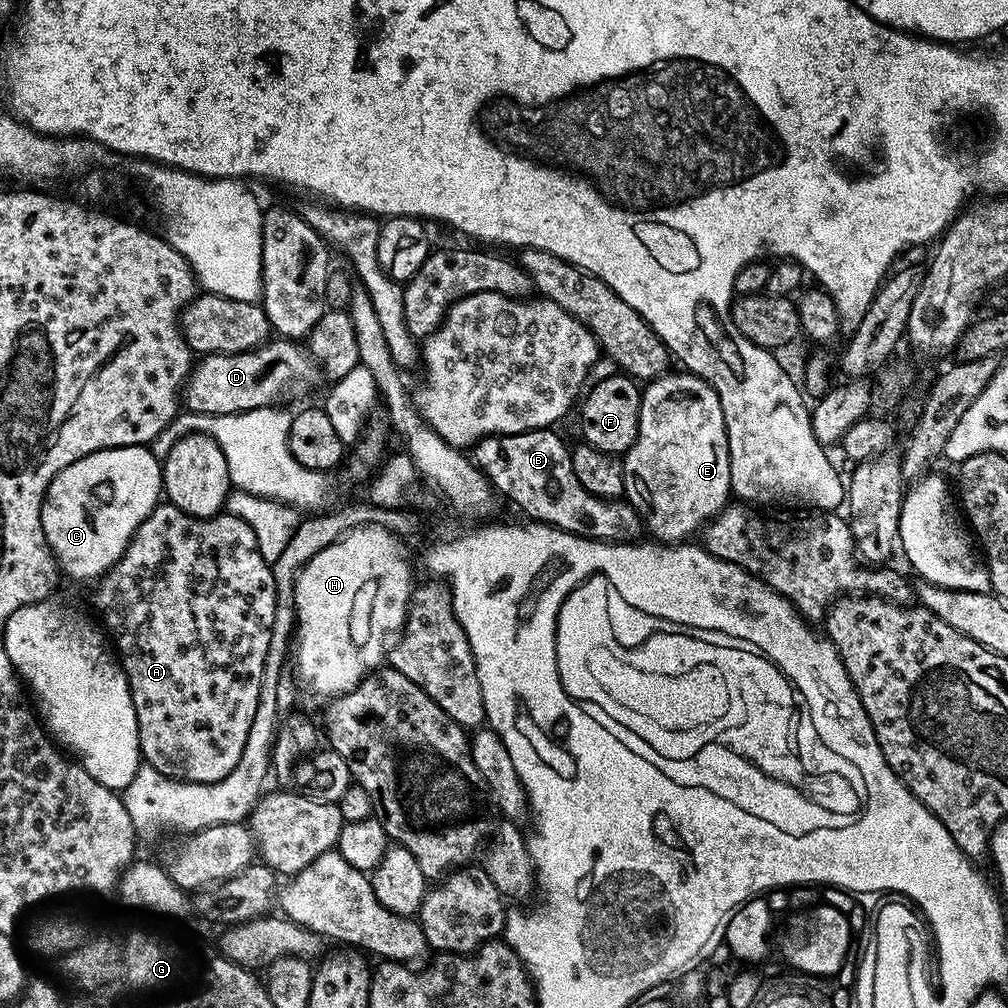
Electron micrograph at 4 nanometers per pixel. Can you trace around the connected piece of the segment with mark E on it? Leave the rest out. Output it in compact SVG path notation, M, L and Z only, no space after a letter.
M669 371L643 385L637 438L622 456L624 496L643 520L647 535L660 542L684 542L692 538L695 532L697 535L729 503L732 491L722 402L708 381L693 372L679 371Z

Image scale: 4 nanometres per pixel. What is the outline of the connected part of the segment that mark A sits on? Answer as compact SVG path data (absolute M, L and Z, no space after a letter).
M161 502L141 522L140 527L132 535L132 540L122 554L122 558L110 571L99 577L96 586L92 604L100 611L101 618L99 619L118 653L124 673L128 676L128 685L132 691L132 701L138 718L141 757L161 774L171 776L176 780L212 783L226 778L238 766L243 746L246 745L247 734L250 733L251 724L255 721L262 670L265 665L267 647L270 646L271 626L274 624L276 598L274 574L271 563L264 561L259 552L258 538L254 530L240 517L221 514L199 520L197 516L186 514L178 506Z

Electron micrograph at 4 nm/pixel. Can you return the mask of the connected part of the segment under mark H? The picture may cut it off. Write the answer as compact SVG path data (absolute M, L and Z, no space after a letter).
M363 525L345 533L324 550L319 550L297 574L294 586L294 672L299 683L305 689L308 687L314 695L335 698L354 692L366 677L385 663L388 635L403 629L414 587L412 564L408 561L408 548L404 544L407 543L395 532L381 525Z

